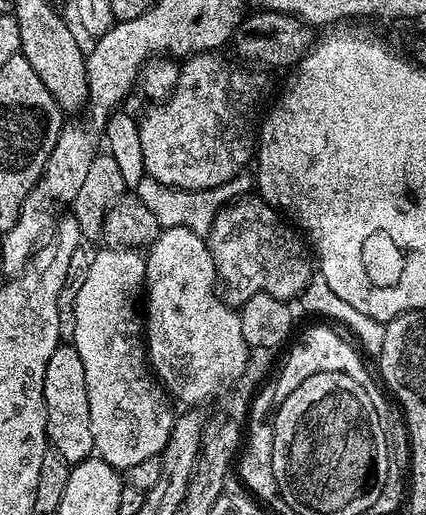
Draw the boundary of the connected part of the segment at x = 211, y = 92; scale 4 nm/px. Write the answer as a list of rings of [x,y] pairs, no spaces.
[[[214,50],[193,53],[179,67],[178,85],[174,92],[140,116],[138,129],[140,147],[144,149],[146,175],[169,188],[195,192],[227,184],[234,177],[243,175],[247,171],[246,163],[255,159],[260,131],[258,123],[264,112],[262,103],[266,100],[266,80],[254,73],[257,71],[238,62],[229,64],[218,55],[222,54]]]

